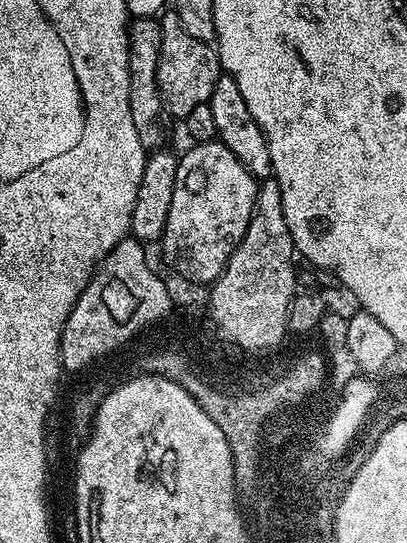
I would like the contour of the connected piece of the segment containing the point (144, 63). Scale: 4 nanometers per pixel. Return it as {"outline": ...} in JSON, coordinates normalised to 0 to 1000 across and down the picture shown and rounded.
{"outline":[[[327,33],[314,46],[314,96],[319,98],[319,215],[329,215],[329,238],[339,238],[339,260],[359,274],[393,274],[405,269],[403,232],[418,227],[418,214],[393,175],[388,120],[398,83],[398,46],[391,33]]]}

